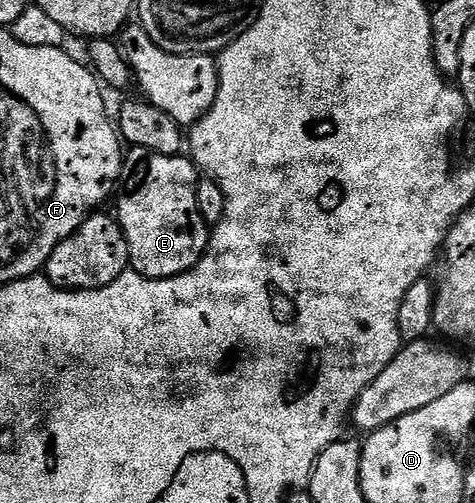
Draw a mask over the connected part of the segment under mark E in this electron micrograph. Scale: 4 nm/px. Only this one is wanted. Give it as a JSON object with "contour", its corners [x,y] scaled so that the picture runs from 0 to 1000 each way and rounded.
{"contour":[[[276,294],[259,318],[259,350],[246,372],[251,425],[246,439],[272,485],[274,535],[307,553],[362,553],[406,535],[436,501],[440,451],[415,414],[415,366],[423,352],[408,320],[385,306],[339,310],[305,294]]]}

